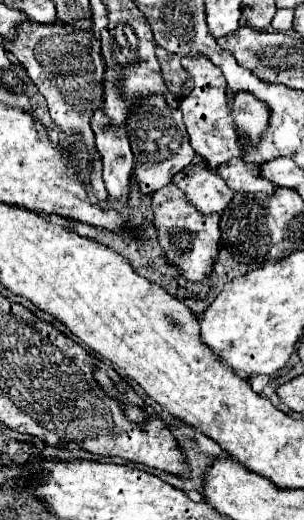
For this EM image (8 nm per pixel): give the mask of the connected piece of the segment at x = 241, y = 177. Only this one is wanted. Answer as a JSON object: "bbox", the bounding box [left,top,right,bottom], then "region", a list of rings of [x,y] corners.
{"bbox":[217,159,277,193],"region":[[[231,159],[231,161],[223,163],[217,169],[217,173],[237,193],[253,193],[253,191],[271,193],[271,191],[275,191],[277,187],[271,185],[271,181],[255,177],[255,169],[257,169],[257,165],[253,165],[253,163],[245,163],[243,159]]]}

